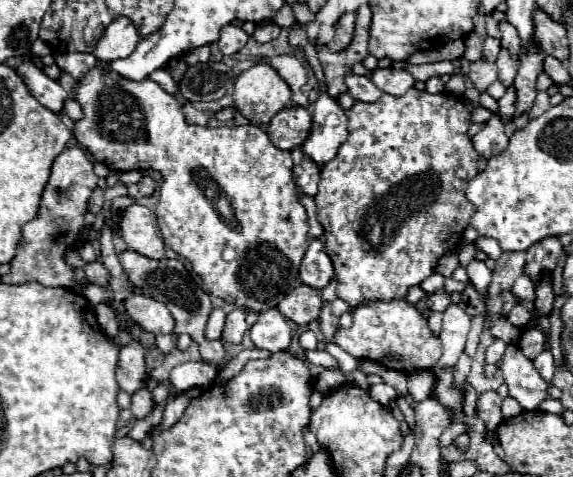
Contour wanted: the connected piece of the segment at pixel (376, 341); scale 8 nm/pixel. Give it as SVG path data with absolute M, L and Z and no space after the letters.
M405 299L371 301L351 311L353 311L353 325L335 335L335 343L341 349L345 349L349 355L353 355L359 361L375 361L385 369L395 369L401 373L433 369L437 383L431 397L435 397L439 403L445 403L445 407L453 407L453 411L461 413L463 393L455 385L453 367L441 369L437 365L441 357L441 339L431 333L425 315L415 305L407 303Z

